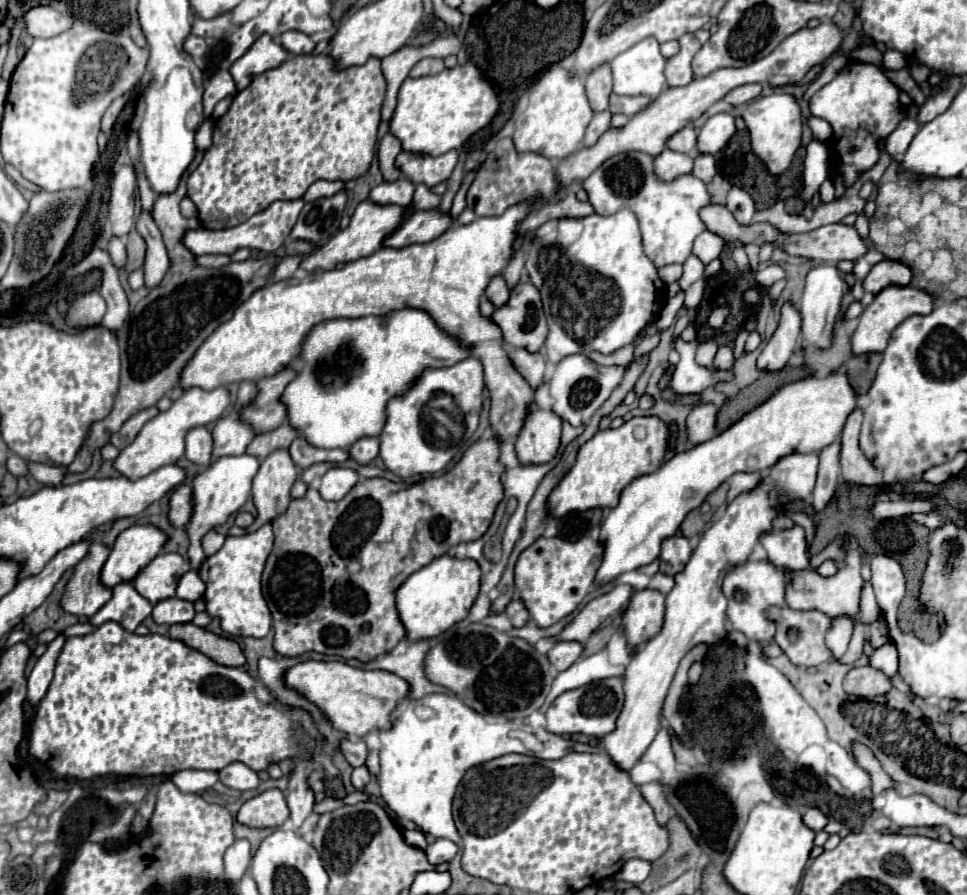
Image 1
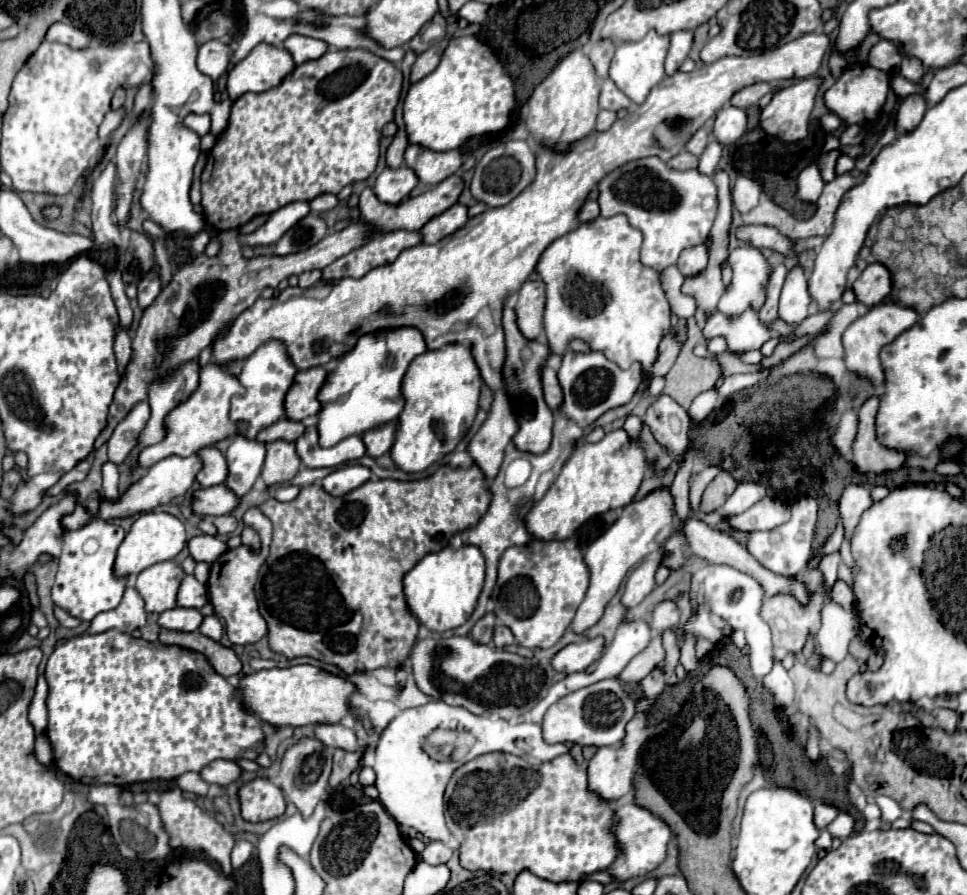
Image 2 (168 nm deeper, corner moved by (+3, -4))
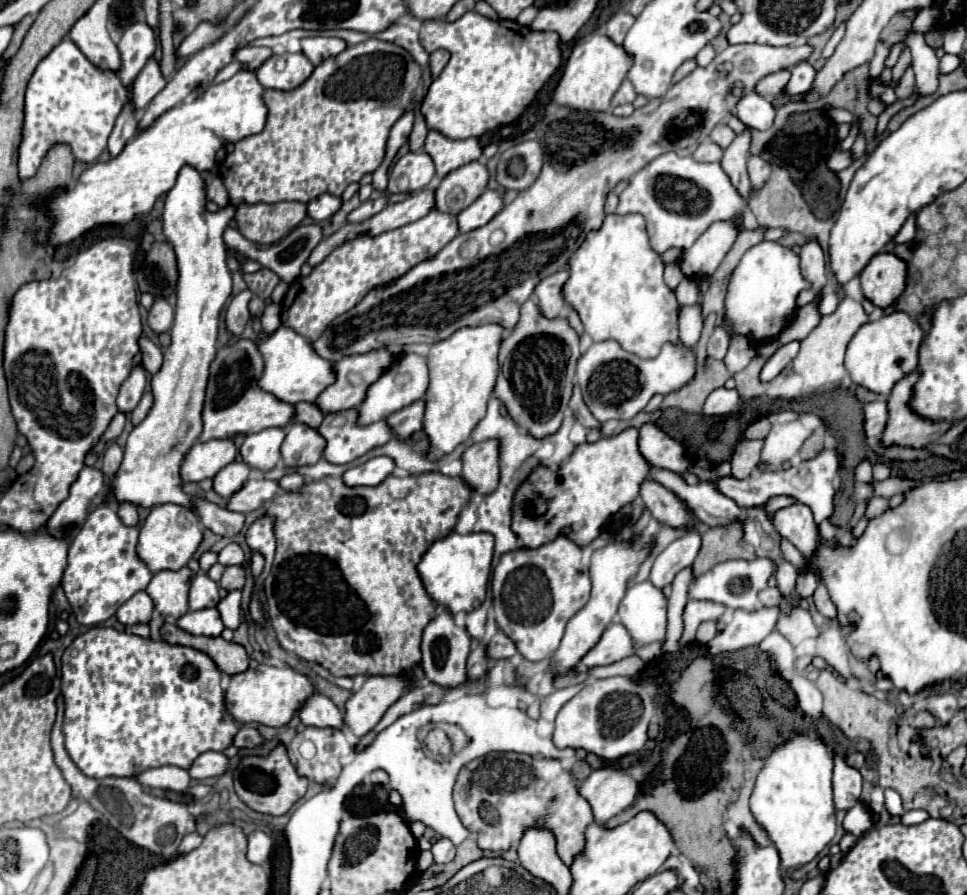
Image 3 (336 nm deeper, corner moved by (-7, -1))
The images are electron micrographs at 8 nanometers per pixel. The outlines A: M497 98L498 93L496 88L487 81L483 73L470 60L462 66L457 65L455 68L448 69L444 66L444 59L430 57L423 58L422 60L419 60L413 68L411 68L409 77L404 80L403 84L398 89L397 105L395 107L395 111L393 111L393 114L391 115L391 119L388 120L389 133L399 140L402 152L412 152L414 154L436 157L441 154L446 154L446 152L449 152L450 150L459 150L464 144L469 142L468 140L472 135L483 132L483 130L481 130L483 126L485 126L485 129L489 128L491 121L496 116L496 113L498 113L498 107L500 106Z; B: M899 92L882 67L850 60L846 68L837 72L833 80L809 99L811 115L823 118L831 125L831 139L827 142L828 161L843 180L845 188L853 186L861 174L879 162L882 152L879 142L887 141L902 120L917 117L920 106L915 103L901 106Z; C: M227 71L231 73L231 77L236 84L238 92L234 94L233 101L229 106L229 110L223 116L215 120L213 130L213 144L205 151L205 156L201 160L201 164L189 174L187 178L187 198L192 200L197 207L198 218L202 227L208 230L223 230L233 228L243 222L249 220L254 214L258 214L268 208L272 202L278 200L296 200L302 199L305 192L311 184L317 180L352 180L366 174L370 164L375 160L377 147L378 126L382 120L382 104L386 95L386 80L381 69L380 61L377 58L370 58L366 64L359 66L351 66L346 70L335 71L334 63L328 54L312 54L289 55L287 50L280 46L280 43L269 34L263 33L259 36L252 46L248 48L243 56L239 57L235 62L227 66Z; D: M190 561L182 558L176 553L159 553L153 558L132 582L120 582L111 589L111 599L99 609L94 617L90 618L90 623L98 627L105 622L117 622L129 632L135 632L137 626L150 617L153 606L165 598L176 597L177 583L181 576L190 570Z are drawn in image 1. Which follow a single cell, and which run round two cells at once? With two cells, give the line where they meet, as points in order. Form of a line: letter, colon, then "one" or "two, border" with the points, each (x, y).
A: two, border (445, 66), (438, 73), (409, 77)
B: one
C: two, border (289, 56), (277, 67), (272, 67), (258, 73), (245, 87), (238, 91)
D: two, border (132, 582), (132, 585), (153, 605)

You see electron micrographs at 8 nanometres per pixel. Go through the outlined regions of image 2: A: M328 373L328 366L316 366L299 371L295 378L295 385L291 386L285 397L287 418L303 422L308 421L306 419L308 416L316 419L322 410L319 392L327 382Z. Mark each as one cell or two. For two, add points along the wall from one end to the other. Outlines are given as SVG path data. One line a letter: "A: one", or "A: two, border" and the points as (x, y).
A: one

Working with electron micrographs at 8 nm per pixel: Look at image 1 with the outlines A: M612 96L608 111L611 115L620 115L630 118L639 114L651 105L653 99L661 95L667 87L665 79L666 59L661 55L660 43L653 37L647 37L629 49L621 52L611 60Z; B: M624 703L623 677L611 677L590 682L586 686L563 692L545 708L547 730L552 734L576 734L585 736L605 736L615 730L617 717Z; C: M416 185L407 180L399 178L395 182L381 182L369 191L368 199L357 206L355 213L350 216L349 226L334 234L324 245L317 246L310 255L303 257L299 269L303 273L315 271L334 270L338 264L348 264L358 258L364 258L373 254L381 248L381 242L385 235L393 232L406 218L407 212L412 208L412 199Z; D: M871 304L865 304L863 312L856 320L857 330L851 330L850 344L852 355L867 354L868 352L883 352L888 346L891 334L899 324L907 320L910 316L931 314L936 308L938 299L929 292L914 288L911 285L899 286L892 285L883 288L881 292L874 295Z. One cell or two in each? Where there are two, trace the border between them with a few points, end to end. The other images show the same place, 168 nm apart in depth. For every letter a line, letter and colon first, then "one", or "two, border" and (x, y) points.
A: two, border (612, 93), (621, 95), (642, 94), (653, 98)
B: one
C: two, border (368, 199), (381, 205), (395, 204), (408, 210)
D: one

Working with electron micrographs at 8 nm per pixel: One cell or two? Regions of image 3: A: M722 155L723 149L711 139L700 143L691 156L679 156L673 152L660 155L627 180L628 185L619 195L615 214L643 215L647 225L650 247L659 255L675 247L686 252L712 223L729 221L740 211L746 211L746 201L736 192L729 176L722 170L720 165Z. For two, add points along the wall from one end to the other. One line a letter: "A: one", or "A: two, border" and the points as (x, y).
A: two, border (690, 156), (698, 161), (719, 162)

